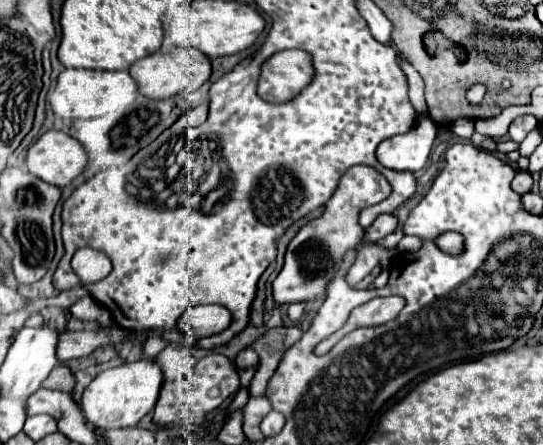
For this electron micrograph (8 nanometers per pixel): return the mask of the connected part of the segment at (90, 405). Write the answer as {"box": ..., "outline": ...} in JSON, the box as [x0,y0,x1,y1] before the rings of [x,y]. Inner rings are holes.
{"box":[81,358,163,428],"outline":[[[141,358],[135,362],[125,362],[117,368],[103,370],[95,380],[85,388],[81,410],[87,416],[87,422],[95,428],[127,428],[137,426],[139,420],[155,408],[159,390],[163,384],[163,370],[155,358]]]}

